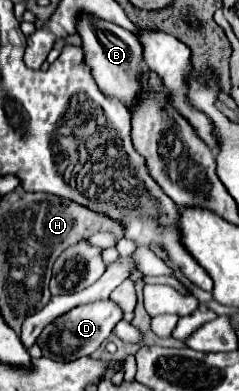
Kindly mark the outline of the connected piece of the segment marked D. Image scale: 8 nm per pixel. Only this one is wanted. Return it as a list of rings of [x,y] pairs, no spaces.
[[[97,300],[91,304],[81,304],[69,310],[67,314],[53,320],[37,338],[37,346],[43,350],[43,356],[53,360],[75,360],[81,356],[91,356],[113,332],[117,322],[123,318],[123,310],[111,300]]]

